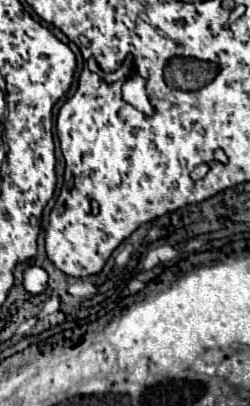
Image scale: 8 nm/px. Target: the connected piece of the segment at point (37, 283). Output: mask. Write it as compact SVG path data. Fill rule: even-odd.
M31 266L23 274L23 284L29 294L41 294L47 286L47 272L39 266Z

